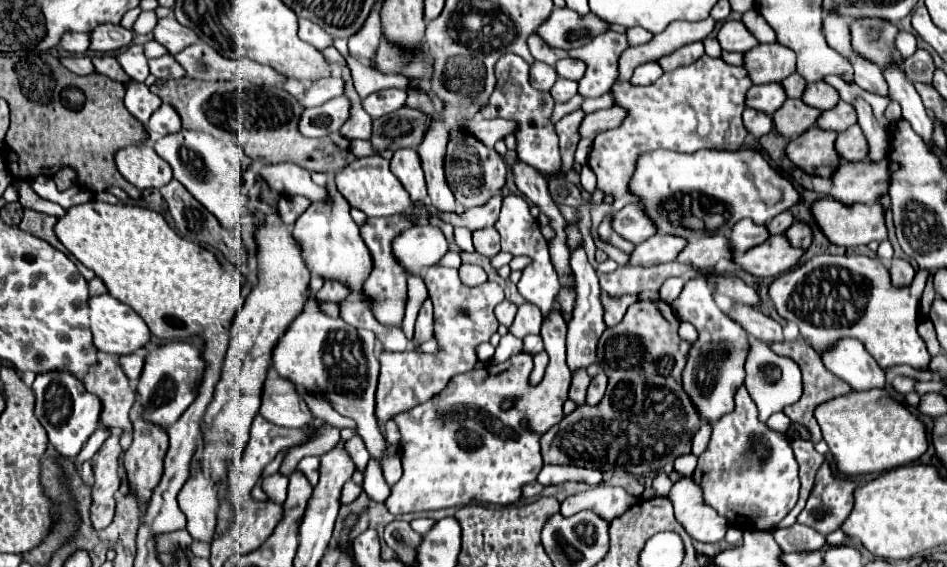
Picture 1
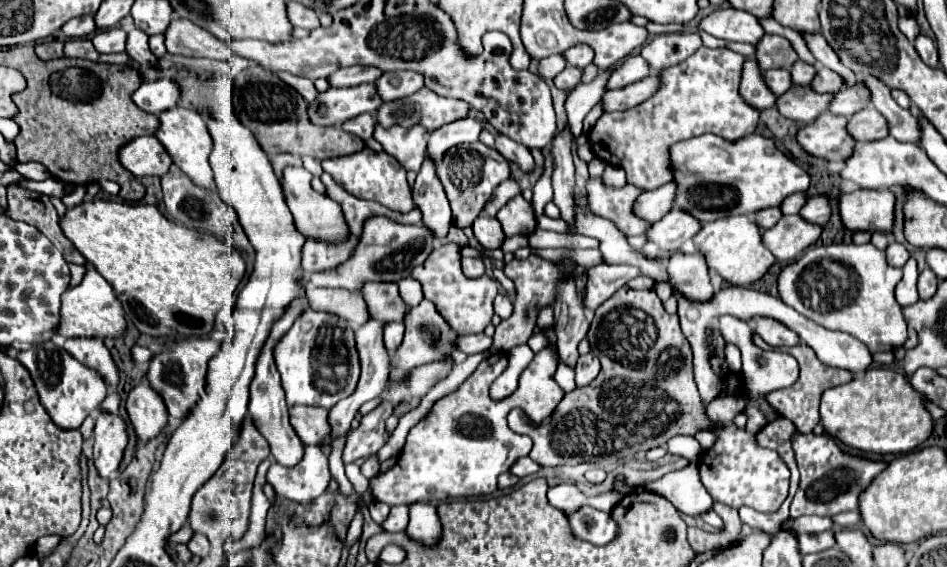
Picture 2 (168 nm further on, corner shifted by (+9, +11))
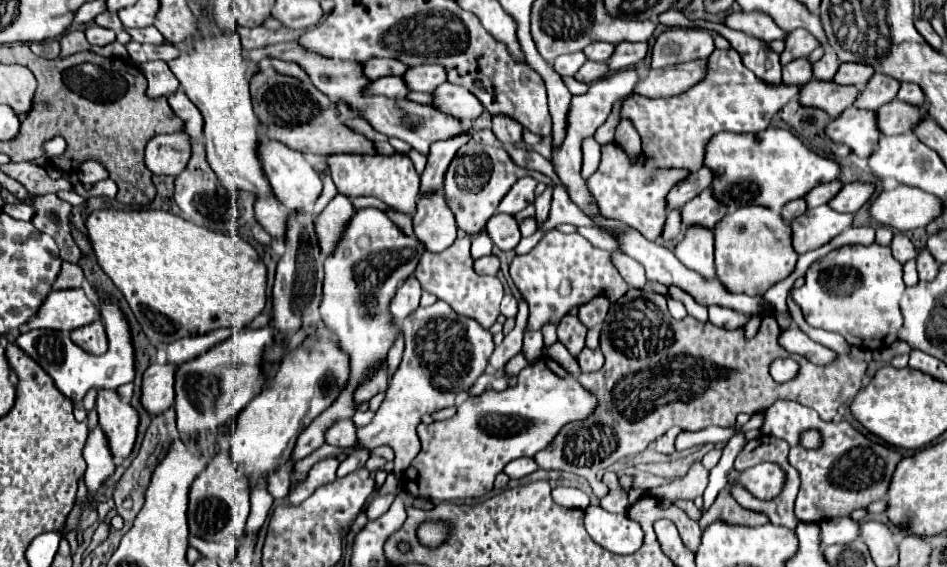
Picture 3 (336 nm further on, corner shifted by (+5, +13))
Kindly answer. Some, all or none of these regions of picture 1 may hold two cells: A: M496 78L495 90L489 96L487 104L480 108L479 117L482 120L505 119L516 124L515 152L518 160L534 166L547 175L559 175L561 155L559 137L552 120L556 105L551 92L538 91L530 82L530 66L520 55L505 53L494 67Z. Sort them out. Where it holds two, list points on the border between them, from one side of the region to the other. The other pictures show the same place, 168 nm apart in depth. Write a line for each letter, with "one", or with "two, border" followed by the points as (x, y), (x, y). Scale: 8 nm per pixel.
A: one

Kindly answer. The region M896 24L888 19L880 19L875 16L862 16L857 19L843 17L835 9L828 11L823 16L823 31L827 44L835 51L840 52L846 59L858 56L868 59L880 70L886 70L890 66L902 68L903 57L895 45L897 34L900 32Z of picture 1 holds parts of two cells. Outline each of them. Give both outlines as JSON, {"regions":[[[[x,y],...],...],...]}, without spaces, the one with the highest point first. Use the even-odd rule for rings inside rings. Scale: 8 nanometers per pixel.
{"regions":[[[[835,9],[826,12],[823,16],[823,31],[827,44],[846,59],[852,57],[849,24],[850,18],[843,17],[843,14],[839,14]]],[[[862,16],[850,19],[849,26],[852,57],[868,59],[880,70],[886,70],[890,66],[902,68],[904,60],[895,45],[900,31],[891,20]]]]}

